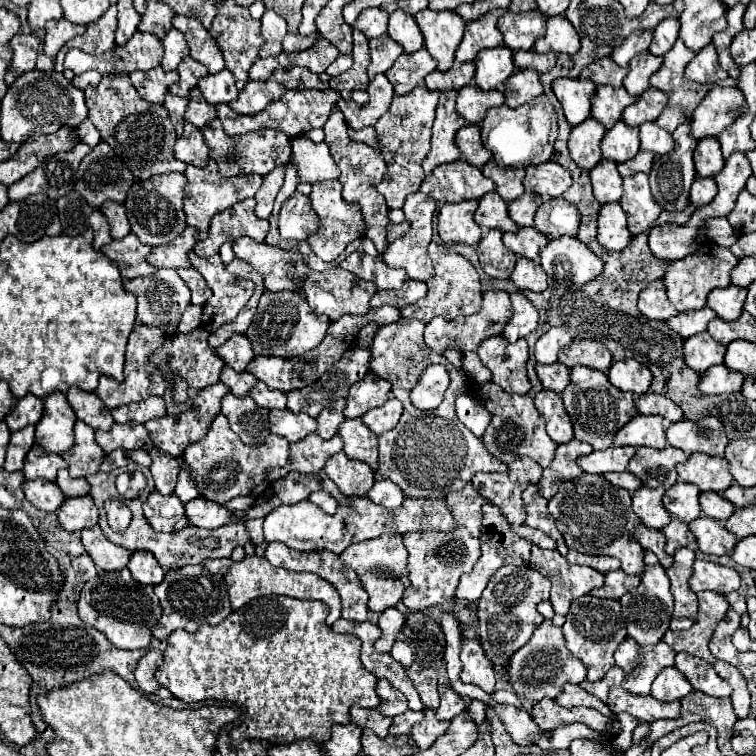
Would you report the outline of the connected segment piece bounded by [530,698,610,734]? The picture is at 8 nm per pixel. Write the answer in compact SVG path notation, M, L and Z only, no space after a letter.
M544 698L540 702L536 702L530 710L534 722L540 728L546 730L554 730L558 726L568 726L574 722L582 722L586 726L590 726L592 730L598 730L602 734L610 734L610 722L606 716L602 716L598 710L590 710L590 708L562 708L558 706L554 700Z

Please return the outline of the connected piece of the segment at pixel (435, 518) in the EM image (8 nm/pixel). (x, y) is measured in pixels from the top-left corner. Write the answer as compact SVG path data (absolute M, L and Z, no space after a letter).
M350 498L350 506L338 506L334 516L322 512L316 504L302 500L292 506L278 506L264 520L264 538L266 542L284 542L296 550L330 550L340 554L348 544L376 538L380 534L406 534L406 532L446 532L454 530L454 518L446 500L410 500L406 498L402 508L392 512L386 510L368 498Z

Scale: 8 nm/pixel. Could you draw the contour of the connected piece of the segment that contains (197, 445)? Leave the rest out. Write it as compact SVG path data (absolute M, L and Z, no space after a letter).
M218 414L212 422L208 434L190 446L186 446L182 458L188 462L194 480L198 484L198 490L204 498L226 504L228 500L236 496L248 494L254 486L266 480L268 470L272 468L284 468L288 464L290 452L286 438L280 438L278 434L270 434L270 438L258 446L246 446L228 426L226 416Z

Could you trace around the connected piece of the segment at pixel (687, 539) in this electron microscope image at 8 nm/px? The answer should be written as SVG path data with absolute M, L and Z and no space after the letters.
M672 518L666 526L664 526L664 536L666 536L666 552L674 554L678 548L688 546L690 542L694 542L694 534L690 532L688 524L682 522L680 518Z

